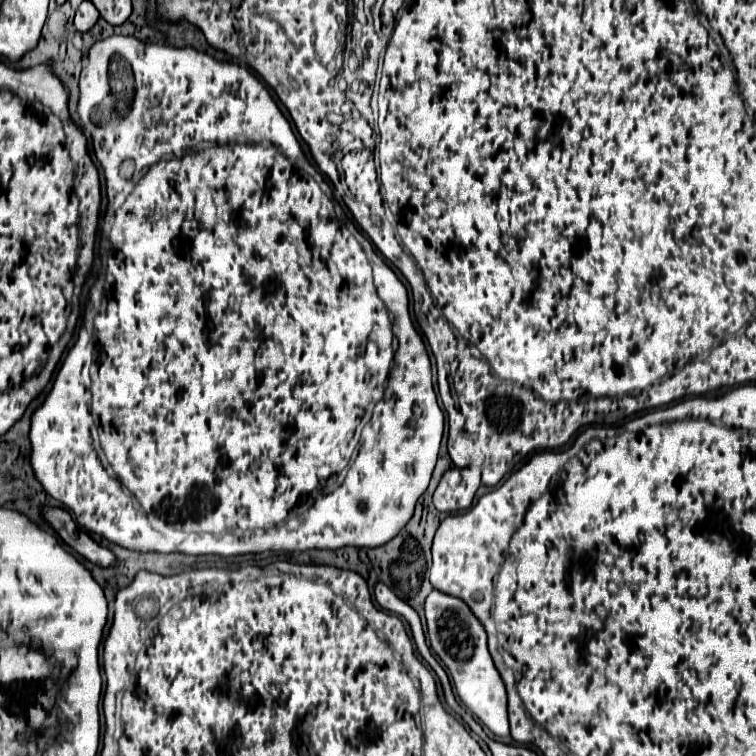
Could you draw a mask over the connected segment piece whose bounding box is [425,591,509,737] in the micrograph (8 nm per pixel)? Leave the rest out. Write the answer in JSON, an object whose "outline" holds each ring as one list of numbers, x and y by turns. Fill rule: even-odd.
{"outline":[[431,591,425,601,425,619,427,619,427,641,439,659,447,665,455,693,465,709,469,709,493,735,507,737,507,693,505,685,493,665,493,659,487,651,487,635,483,625,475,619,471,609,451,595,441,591]]}

